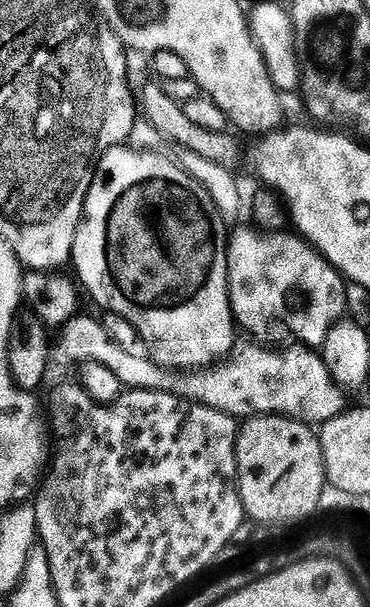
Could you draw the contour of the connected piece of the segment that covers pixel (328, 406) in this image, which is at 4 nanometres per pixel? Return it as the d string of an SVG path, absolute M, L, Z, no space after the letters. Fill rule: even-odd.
M249 343L253 345L234 344L231 352L220 363L214 364L208 371L202 372L202 377L193 381L193 393L200 404L207 408L215 408L227 413L236 419L248 419L258 414L281 414L302 421L310 427L320 427L326 421L335 419L347 408L346 390L333 382L333 376L327 371L325 360L320 352L309 347L293 347L297 349L285 349L280 353L277 347L266 347L261 343Z

